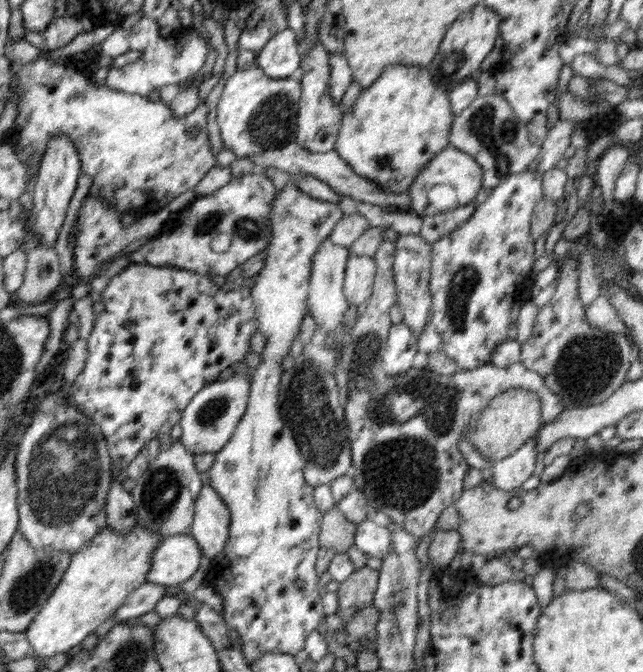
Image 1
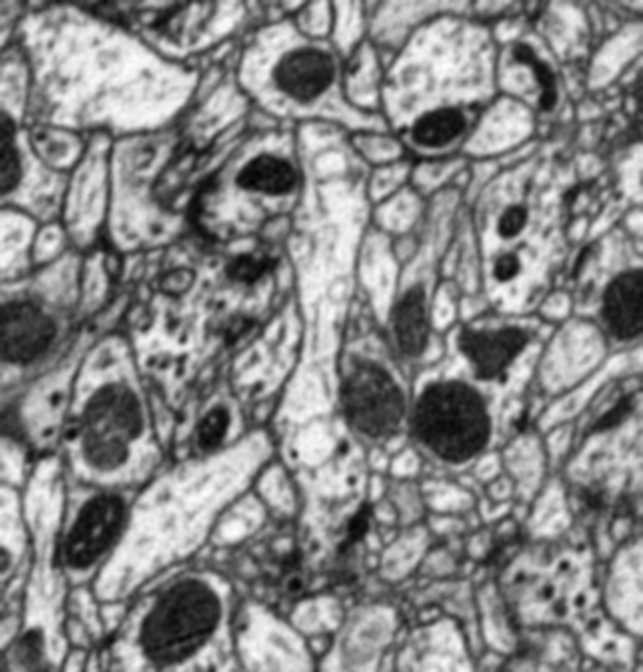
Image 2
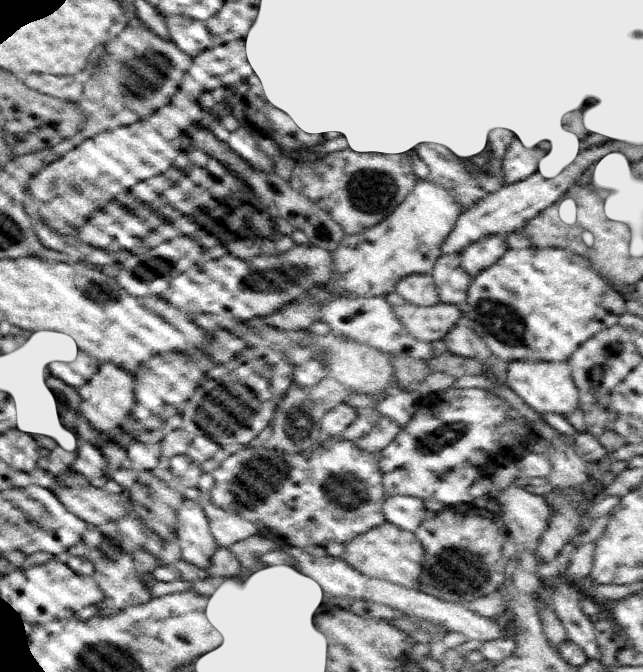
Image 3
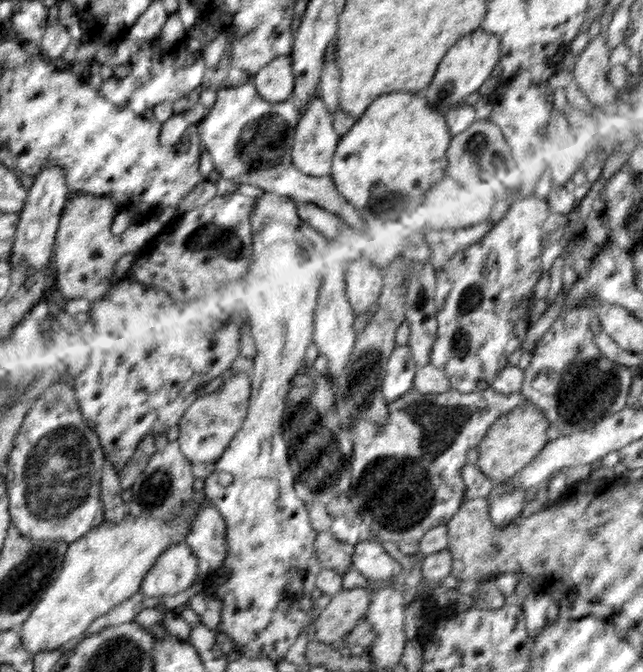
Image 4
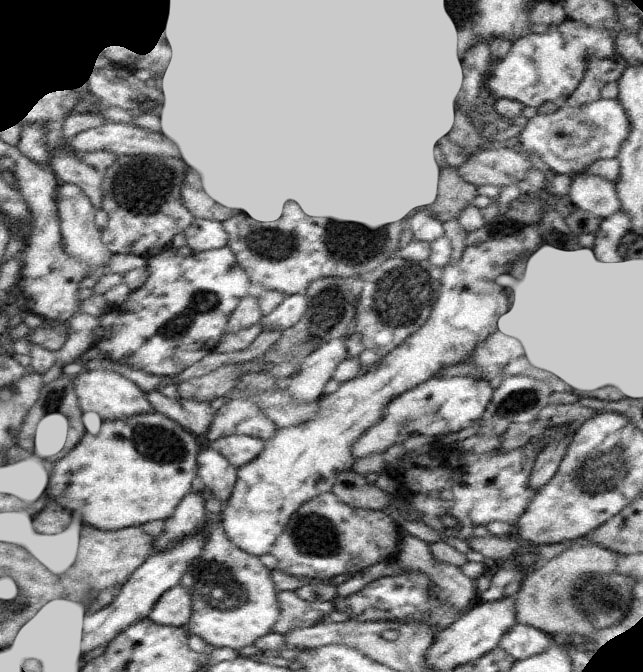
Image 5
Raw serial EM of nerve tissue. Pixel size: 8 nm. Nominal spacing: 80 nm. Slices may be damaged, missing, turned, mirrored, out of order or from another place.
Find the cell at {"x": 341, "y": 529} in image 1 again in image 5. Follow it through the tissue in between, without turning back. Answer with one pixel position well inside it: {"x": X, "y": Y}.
{"x": 450, "y": 195}

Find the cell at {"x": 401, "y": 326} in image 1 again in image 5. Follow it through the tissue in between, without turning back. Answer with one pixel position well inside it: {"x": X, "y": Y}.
{"x": 293, "y": 306}

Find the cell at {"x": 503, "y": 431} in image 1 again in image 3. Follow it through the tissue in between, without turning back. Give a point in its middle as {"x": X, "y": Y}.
{"x": 386, "y": 553}

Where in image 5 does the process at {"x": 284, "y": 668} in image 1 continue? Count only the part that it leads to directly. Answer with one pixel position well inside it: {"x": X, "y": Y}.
{"x": 596, "y": 194}

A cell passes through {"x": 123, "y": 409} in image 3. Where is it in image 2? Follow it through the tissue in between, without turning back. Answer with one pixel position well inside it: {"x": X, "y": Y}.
{"x": 275, "y": 487}

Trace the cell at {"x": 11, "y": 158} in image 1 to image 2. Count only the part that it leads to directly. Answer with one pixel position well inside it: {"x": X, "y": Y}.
{"x": 60, "y": 149}

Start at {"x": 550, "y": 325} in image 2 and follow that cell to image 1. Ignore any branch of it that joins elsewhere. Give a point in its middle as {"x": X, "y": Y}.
{"x": 404, "y": 433}

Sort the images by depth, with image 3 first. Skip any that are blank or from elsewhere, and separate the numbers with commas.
3, 5, 2, 4, 1

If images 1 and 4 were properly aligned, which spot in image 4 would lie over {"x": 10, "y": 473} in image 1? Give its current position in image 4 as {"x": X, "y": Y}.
{"x": 4, "y": 475}

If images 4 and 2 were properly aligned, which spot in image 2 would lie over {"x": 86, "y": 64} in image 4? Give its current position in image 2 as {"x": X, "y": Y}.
{"x": 124, "y": 12}

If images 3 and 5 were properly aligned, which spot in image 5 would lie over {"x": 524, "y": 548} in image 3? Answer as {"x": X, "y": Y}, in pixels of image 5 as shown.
{"x": 80, "y": 226}

